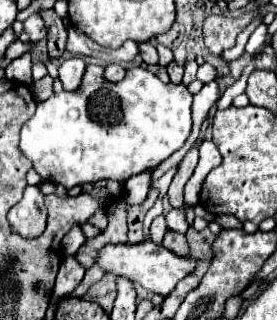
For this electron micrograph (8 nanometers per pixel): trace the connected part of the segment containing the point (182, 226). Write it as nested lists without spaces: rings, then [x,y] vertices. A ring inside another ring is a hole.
[[[170,209],[170,213],[166,215],[166,227],[168,231],[174,231],[174,233],[186,233],[188,223],[186,223],[184,209]]]

